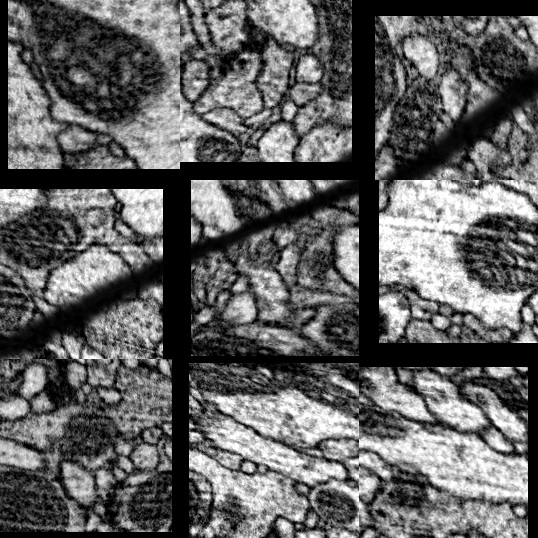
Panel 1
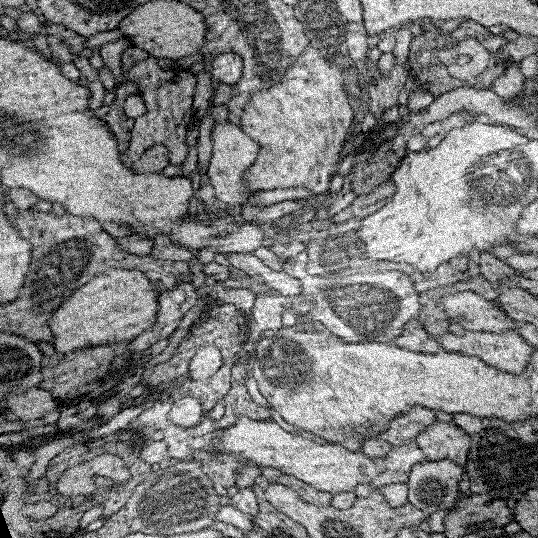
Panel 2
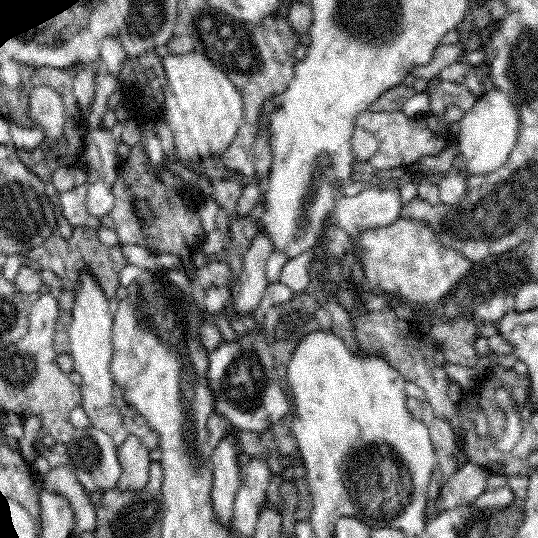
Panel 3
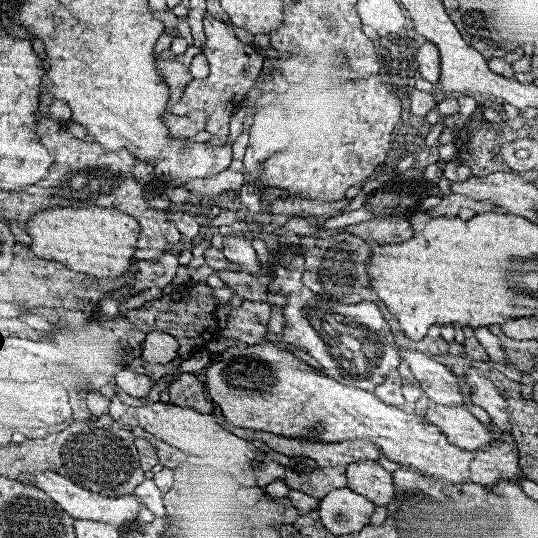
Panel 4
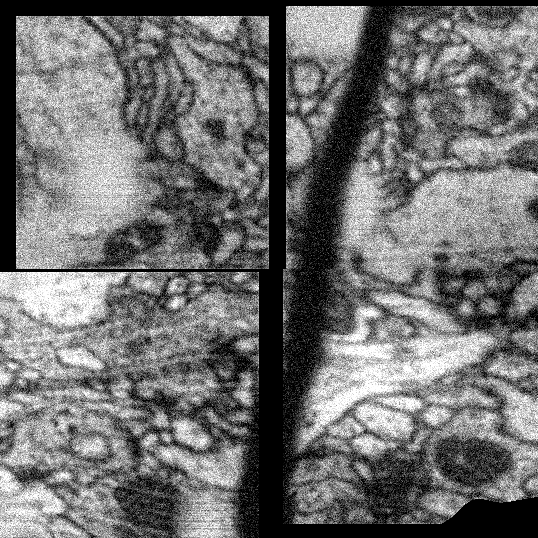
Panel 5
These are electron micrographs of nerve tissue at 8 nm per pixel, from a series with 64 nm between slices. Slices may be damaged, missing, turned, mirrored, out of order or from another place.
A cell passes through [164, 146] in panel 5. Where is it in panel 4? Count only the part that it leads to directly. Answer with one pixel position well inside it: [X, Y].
[175, 75]

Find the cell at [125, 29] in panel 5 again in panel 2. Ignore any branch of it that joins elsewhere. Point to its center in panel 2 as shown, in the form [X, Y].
[61, 50]

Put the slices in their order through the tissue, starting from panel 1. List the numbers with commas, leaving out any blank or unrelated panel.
1, 3, 2, 4, 5

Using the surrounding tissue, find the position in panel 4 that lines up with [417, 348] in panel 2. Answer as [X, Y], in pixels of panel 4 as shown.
[385, 400]

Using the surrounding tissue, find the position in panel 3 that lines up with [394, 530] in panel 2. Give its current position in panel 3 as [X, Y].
[45, 419]

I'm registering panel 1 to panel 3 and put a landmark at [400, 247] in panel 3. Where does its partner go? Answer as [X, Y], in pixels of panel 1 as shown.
[326, 147]

